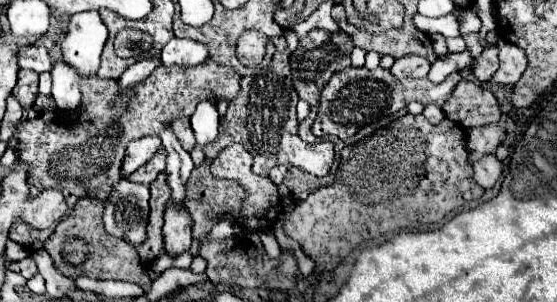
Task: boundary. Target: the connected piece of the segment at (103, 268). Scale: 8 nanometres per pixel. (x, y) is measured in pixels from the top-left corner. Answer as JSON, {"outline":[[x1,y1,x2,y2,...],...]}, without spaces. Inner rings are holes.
{"outline":[[84,197,76,203,72,215,68,219,62,219,58,225,56,225,56,231,50,239,46,239,44,243,44,249,50,253,50,257,54,259,54,267,70,277,70,279,76,279,80,275,90,275,88,269,94,271,94,279,122,279,122,281,134,281,134,283,140,283,140,285,148,285,148,275,144,273,144,265,140,263,138,259,138,251,136,247,132,247,130,243,118,239,118,237,112,237,104,231,104,223,102,223,102,213,104,213,104,203,94,199,94,197],[68,237,80,237,88,243,90,247,90,259,86,261,84,267,70,267,62,255,60,255,60,247,62,243,68,239],[94,265,94,267,90,267]]}

